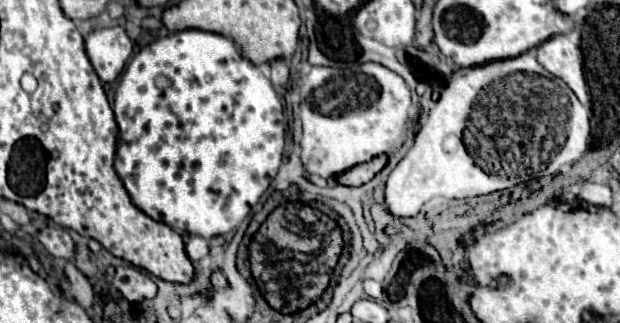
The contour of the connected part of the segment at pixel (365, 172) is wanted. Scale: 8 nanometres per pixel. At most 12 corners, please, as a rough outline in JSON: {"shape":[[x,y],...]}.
{"shape":[[389,156],[353,166],[337,180],[347,186],[361,186],[381,172]]}

